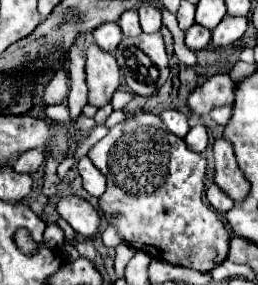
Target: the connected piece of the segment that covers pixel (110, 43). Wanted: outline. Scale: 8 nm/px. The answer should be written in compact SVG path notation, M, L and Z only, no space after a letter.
M103 23L103 27L97 27L97 31L93 33L93 39L101 49L115 51L121 41L121 29L117 23Z

